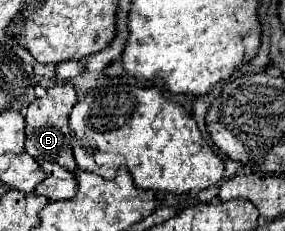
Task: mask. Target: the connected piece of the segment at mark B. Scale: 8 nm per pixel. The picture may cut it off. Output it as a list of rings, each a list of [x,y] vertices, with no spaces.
[[[57,83],[55,87],[47,89],[47,95],[43,99],[35,99],[27,107],[25,115],[25,129],[27,129],[27,141],[25,151],[37,161],[51,161],[59,163],[65,169],[77,171],[77,163],[71,149],[71,131],[69,131],[69,113],[75,105],[75,89],[73,83]]]

